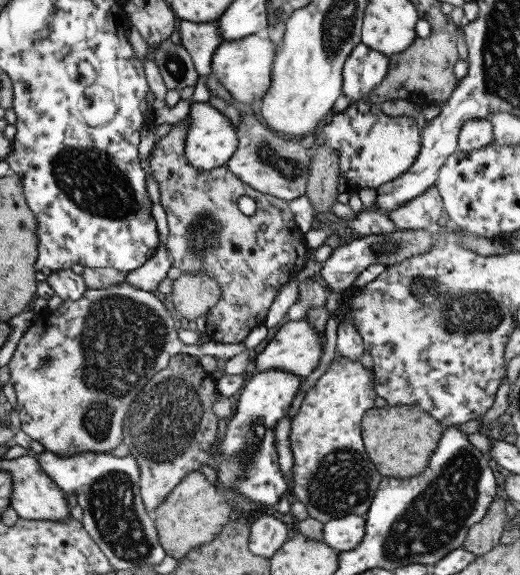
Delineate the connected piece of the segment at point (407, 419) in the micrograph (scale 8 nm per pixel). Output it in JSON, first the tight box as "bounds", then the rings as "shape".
{"bounds":[361,404,445,480],"shape":[[[411,404],[374,407],[367,410],[361,420],[361,435],[366,453],[370,454],[380,474],[404,480],[417,477],[426,471],[445,429],[428,412]]]}

